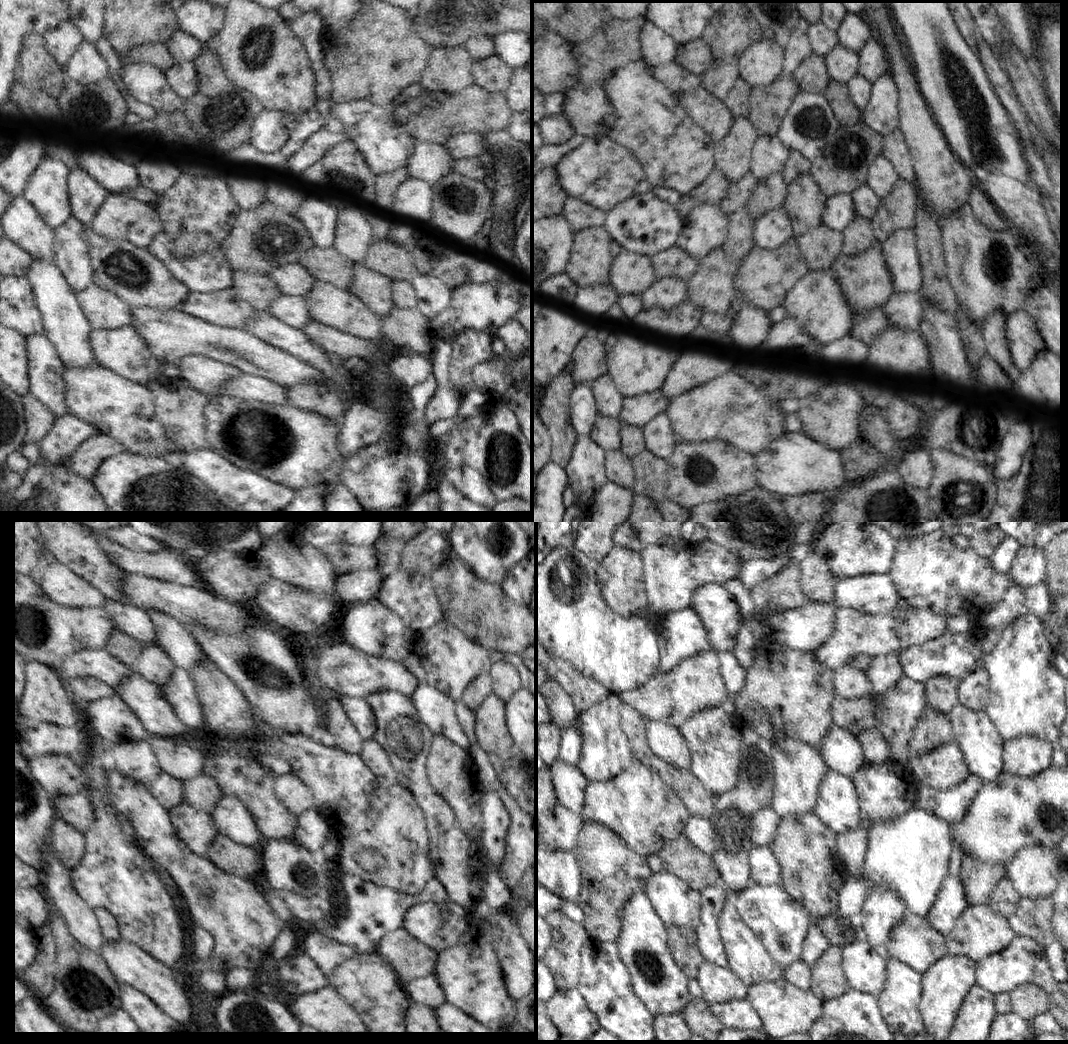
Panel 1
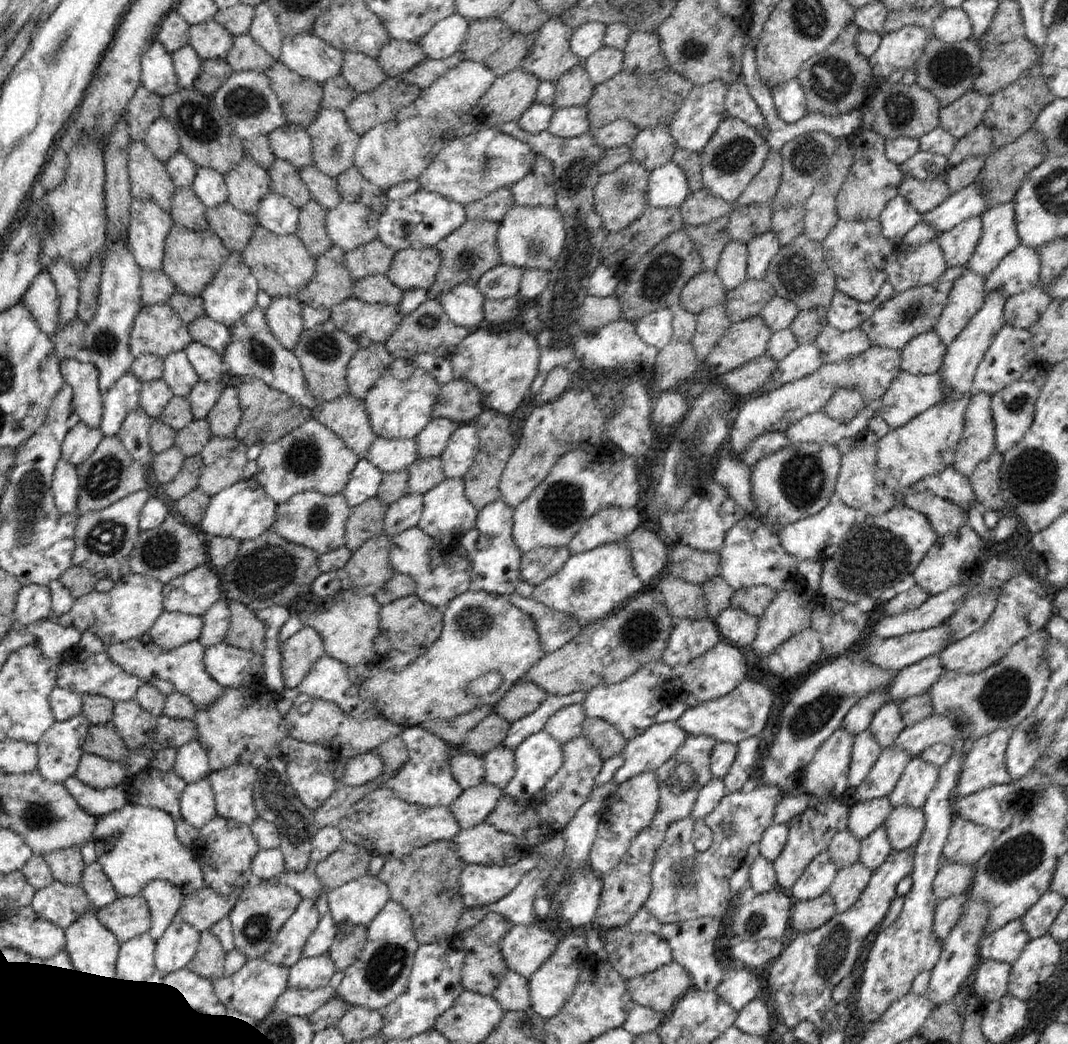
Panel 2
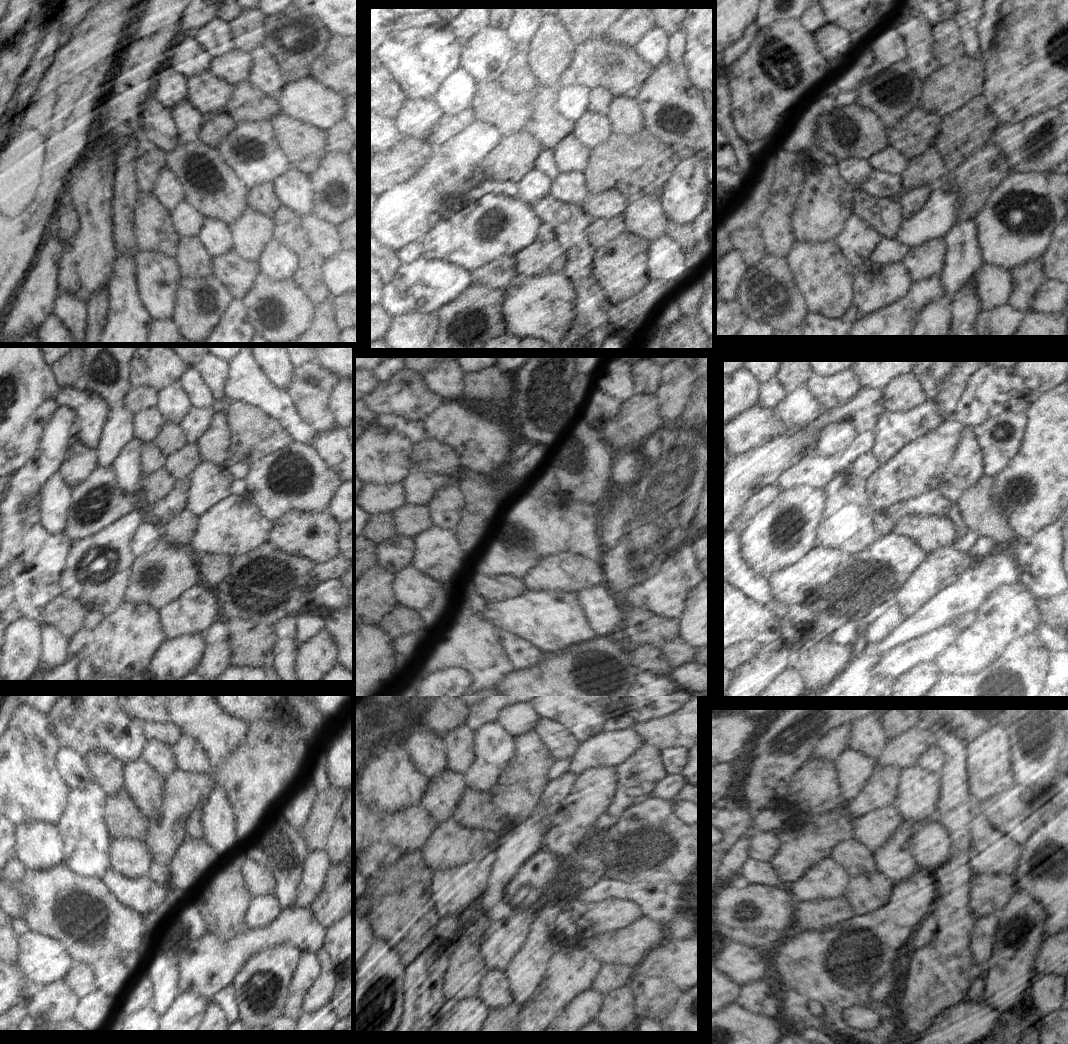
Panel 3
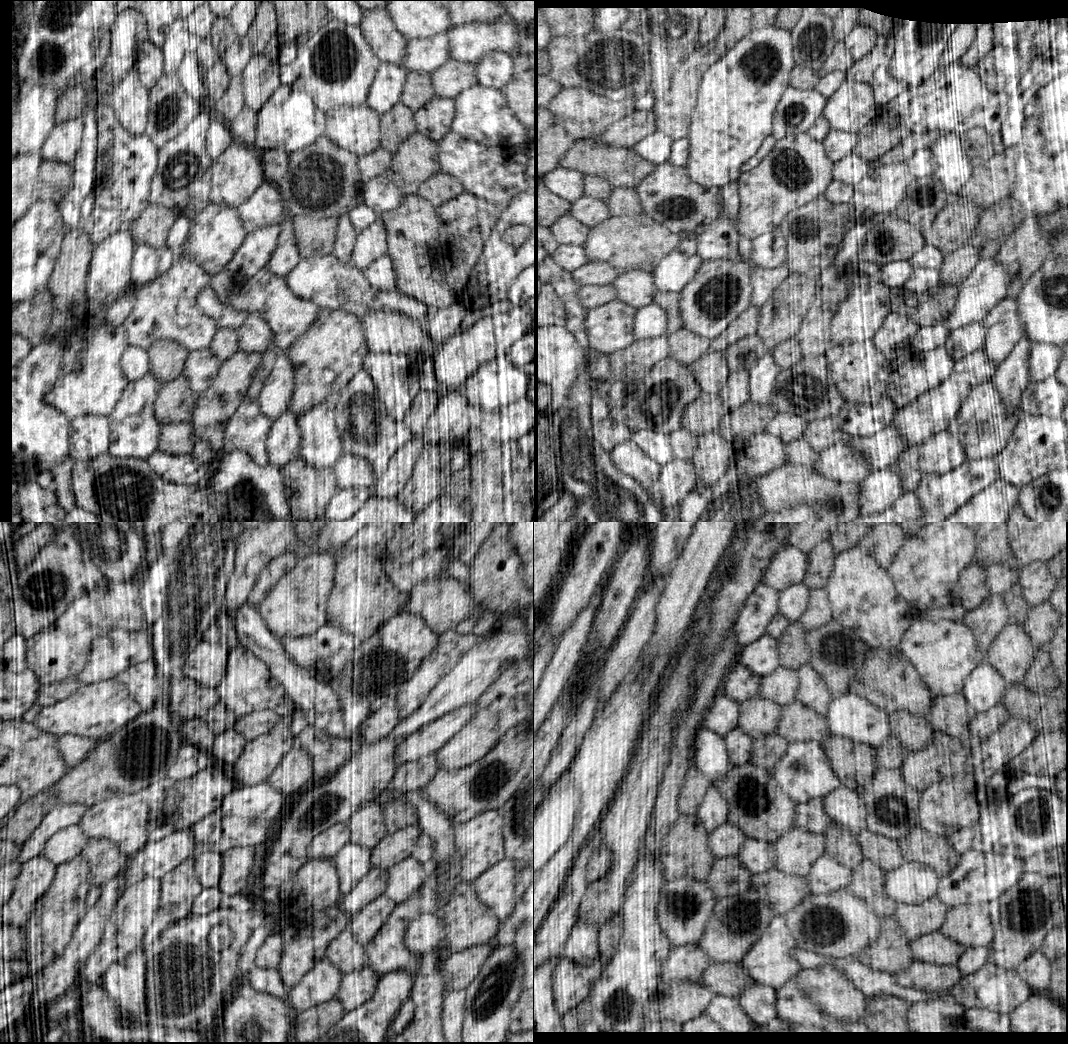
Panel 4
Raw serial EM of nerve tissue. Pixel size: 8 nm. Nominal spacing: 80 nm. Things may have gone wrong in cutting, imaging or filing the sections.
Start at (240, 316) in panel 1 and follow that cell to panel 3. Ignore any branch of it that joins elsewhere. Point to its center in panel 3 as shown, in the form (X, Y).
(829, 392)

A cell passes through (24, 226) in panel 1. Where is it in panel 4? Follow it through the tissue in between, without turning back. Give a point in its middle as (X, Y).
(1044, 359)

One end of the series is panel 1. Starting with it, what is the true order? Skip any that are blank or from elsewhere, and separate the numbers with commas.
1, 2, 3, 4

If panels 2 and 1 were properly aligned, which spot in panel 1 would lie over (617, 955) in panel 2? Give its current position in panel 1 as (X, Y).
(456, 928)

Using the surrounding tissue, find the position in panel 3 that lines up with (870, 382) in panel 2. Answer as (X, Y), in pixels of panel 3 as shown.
(856, 422)

